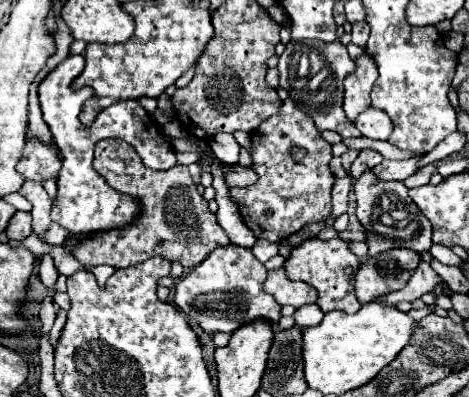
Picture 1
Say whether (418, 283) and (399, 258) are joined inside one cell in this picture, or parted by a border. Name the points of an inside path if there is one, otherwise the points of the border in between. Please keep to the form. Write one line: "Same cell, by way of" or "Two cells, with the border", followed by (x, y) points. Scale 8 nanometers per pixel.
Two cells, with the border (375, 301), (379, 296), (404, 288), (409, 278), (411, 278), (411, 274), (417, 269), (419, 262), (422, 261)

